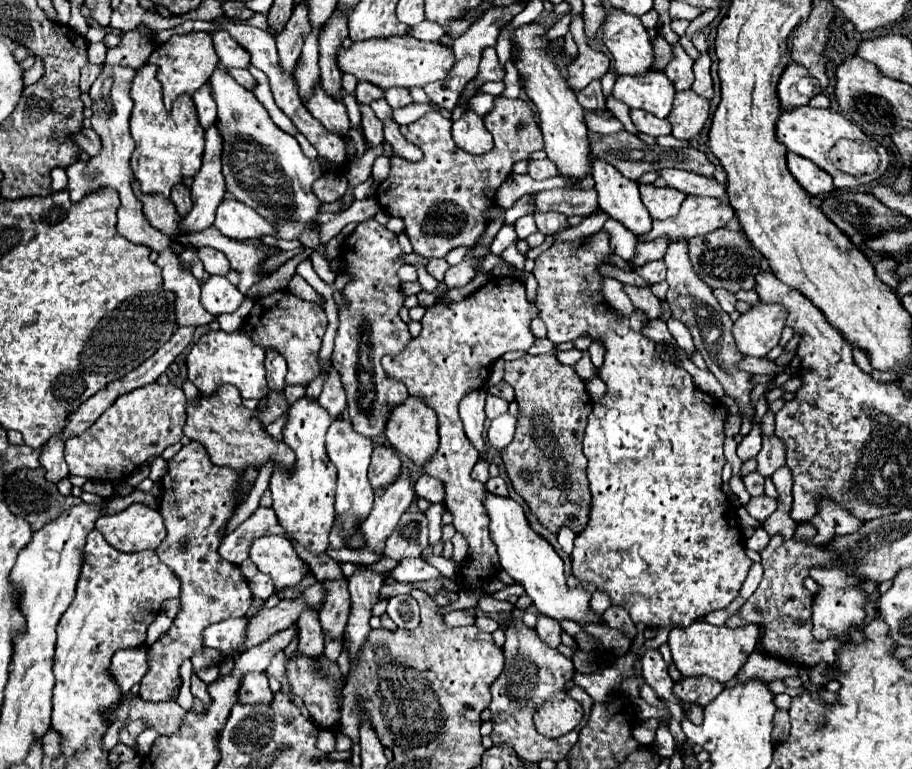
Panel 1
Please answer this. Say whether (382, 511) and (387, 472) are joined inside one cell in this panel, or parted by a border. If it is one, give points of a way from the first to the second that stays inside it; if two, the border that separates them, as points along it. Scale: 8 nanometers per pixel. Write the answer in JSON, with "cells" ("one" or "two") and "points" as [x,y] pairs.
{"cells":"two","points":[[374,491],[377,491],[378,489],[385,489],[389,486],[392,486],[393,484],[396,484],[400,480],[402,465],[404,463]]}

